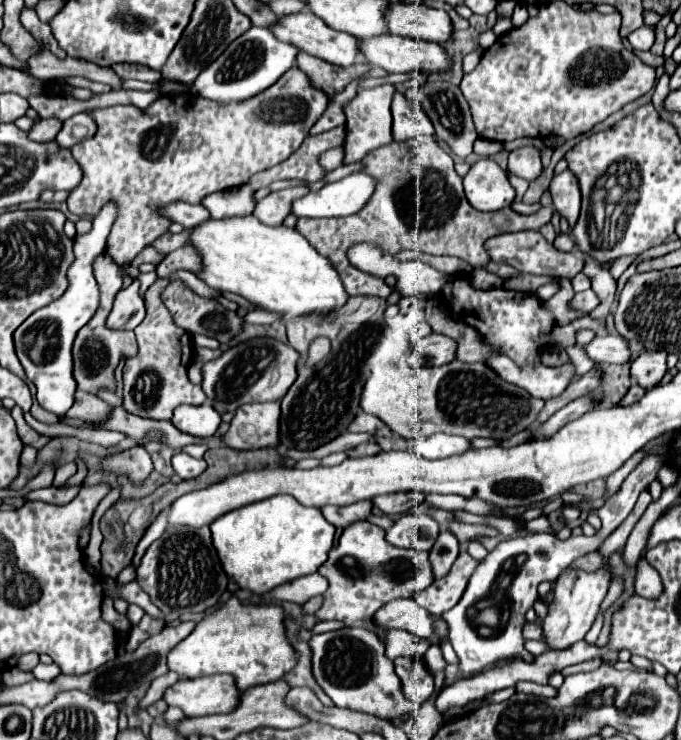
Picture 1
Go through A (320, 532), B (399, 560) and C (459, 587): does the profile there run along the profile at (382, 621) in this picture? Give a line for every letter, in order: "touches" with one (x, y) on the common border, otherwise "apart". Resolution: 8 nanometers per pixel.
A: apart
B: touches (390, 601)
C: touches (422, 607)

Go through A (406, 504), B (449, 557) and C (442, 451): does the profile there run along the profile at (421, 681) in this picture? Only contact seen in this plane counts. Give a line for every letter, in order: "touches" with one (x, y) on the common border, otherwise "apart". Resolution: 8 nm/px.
A: apart
B: apart
C: apart

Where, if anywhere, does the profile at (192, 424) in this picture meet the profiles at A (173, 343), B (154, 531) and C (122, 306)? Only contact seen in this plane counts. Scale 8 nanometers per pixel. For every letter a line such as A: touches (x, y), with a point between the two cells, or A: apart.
A: touches (186, 404)
B: apart
C: apart

